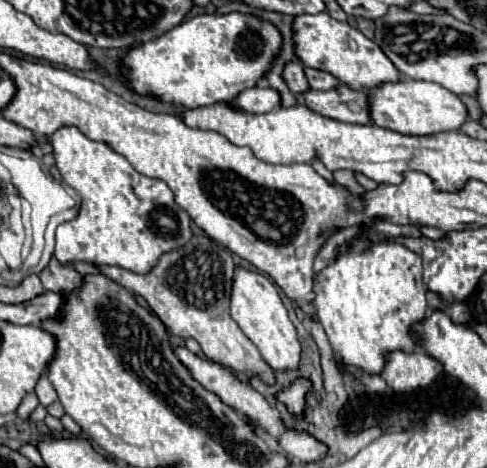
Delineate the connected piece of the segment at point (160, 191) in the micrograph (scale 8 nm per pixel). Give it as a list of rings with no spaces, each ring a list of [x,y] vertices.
[[[68,126],[50,138],[62,180],[82,196],[76,220],[56,230],[56,260],[64,266],[86,262],[94,266],[120,266],[136,274],[148,274],[162,254],[186,246],[192,238],[190,216],[180,208],[166,182],[142,176],[132,164],[104,142],[86,138]]]

